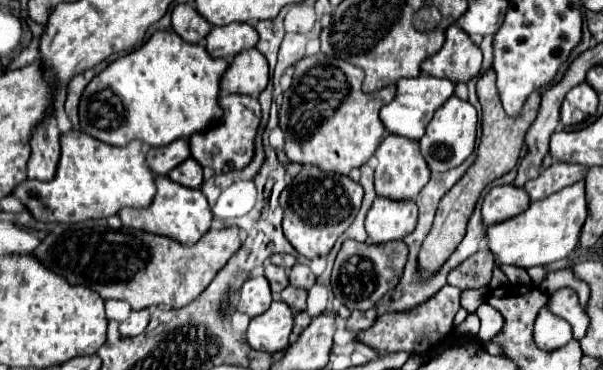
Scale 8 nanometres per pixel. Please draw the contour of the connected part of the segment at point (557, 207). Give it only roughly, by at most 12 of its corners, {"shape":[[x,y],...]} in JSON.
{"shape":[[585,180],[487,230],[497,264],[553,264],[579,246]]}

